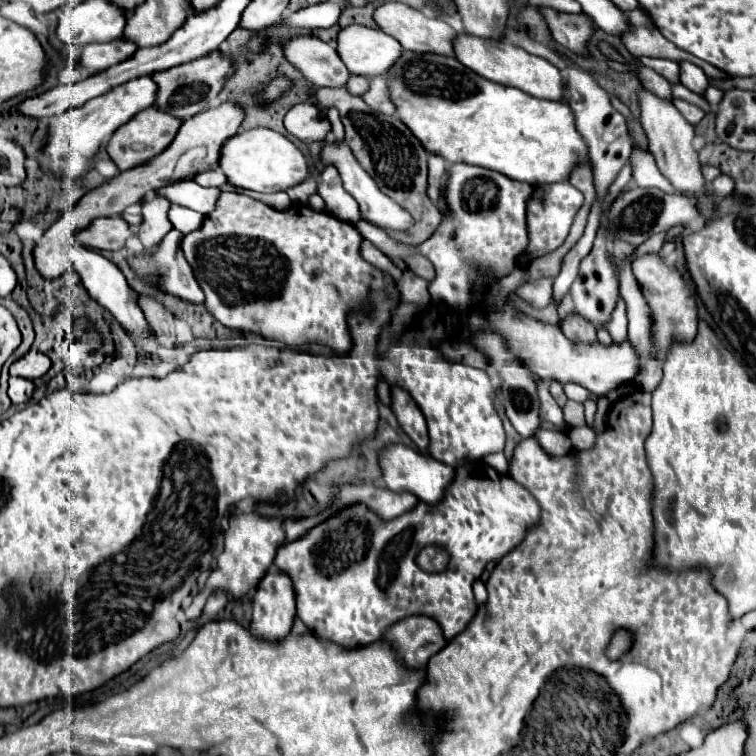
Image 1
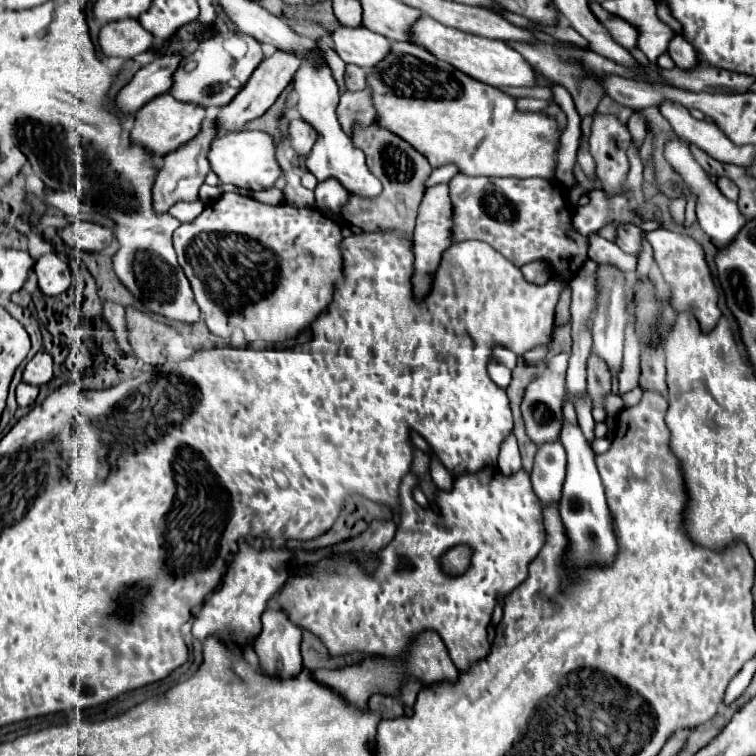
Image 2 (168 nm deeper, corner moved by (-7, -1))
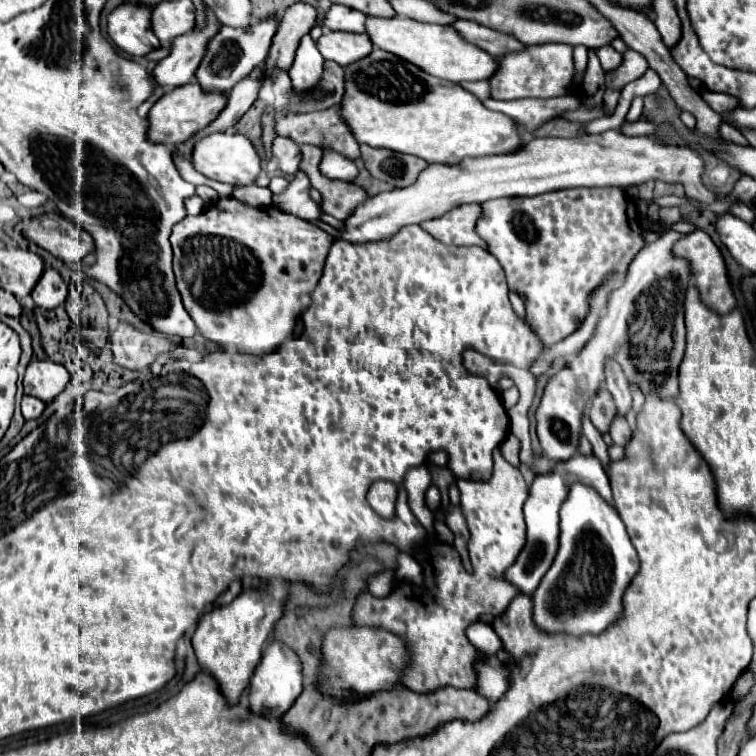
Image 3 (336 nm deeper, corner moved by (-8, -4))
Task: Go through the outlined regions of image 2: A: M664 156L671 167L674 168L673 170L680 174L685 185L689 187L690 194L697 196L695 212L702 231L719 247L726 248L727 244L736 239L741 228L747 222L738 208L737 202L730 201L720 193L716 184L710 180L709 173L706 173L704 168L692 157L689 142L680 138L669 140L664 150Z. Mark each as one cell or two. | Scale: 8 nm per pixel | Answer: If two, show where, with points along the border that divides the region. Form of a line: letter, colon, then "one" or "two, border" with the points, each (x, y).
A: one

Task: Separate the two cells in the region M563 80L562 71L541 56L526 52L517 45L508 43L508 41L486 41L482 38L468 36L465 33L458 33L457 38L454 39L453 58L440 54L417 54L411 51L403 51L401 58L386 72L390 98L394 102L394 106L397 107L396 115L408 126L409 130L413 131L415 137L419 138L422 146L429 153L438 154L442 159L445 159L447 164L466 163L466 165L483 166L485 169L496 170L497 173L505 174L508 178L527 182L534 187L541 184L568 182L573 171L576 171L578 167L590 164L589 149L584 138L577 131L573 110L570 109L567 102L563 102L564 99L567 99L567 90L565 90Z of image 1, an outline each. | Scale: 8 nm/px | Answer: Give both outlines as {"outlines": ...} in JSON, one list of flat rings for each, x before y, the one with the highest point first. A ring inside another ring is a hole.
{"outlines":[[[458,33,457,38,454,39,454,58,491,82,518,88,518,90,531,94,535,98,550,101,567,99,562,71,551,64,549,60,526,52,508,41,486,41,482,38,468,36,465,33]],[[403,51,401,58,386,72,386,81,389,83,390,98,394,102,394,106,397,107,396,115,398,118,408,126,409,130,413,131,415,137,419,138,422,146,429,153,438,154,442,159,445,159,447,164,466,163,466,165,483,166,485,169,496,170,497,173,505,174,508,178,527,182,534,187,541,184,568,182,569,177,572,177,573,171,576,171,578,167,590,164,589,149,584,138,577,131,573,110,570,109,567,102,535,98,535,96,526,94,526,92,522,92,518,88,491,82,489,79,483,78,473,72,473,70,470,70,468,66,458,62,456,58,448,58,440,54,417,54,411,51]]]}

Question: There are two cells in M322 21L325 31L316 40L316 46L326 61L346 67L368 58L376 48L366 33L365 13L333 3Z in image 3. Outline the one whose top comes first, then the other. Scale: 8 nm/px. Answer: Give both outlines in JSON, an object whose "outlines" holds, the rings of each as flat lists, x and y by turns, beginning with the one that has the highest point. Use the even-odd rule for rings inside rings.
{"outlines":[[[333,3,322,21,323,28,332,31,366,32,365,13,344,4]],[[325,29,316,40,317,49,326,61,337,62,341,67,368,58,376,48,369,34,332,31]]]}

